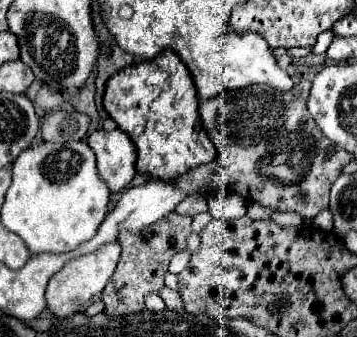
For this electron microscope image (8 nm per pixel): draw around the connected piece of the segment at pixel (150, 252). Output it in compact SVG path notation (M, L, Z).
M171 212L137 234L121 232L119 242L123 250L115 274L111 276L113 284L107 284L101 294L101 300L105 302L105 312L109 312L111 316L119 316L119 314L145 310L145 296L151 292L159 292L163 288L163 278L171 258L187 248L185 240L187 234L191 232L191 222L193 222L191 216L181 216L177 212Z

